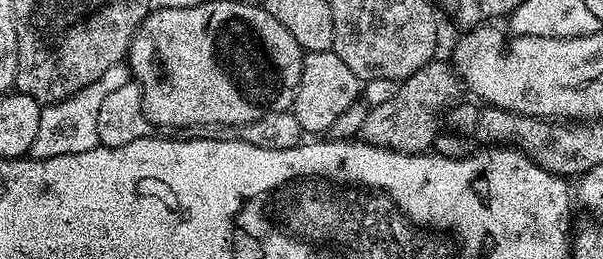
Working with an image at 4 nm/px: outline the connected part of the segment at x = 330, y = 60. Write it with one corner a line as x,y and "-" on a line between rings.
333,50
309,52
303,57
302,75
292,107
296,120
300,120
303,135
325,135
332,128
332,124
336,124
336,120
340,120
340,116
344,116
344,112
348,112
351,104
359,101
359,98
360,79

